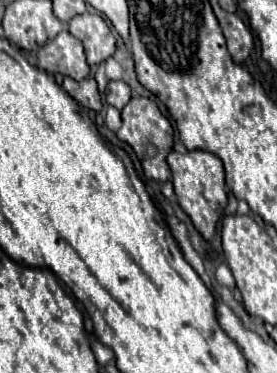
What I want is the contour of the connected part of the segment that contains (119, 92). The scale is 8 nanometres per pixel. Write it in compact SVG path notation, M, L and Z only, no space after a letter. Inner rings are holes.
M109 81L107 85L107 93L105 93L105 101L117 109L123 109L127 105L127 101L131 99L131 89L127 83L123 81Z

